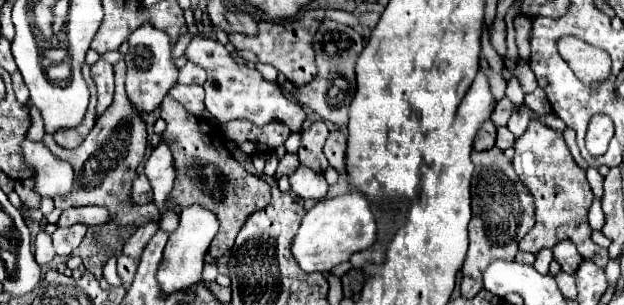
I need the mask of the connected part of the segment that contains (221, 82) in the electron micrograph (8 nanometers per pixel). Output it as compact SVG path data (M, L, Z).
M195 36L185 50L185 58L189 62L201 66L207 72L207 82L205 82L207 110L219 124L239 118L239 120L249 120L257 126L265 126L271 120L277 120L277 122L283 122L285 126L289 126L291 132L301 132L301 126L305 122L305 110L297 102L291 102L281 92L277 82L265 80L261 76L261 72L255 68L237 64L233 60L231 52L217 40Z

